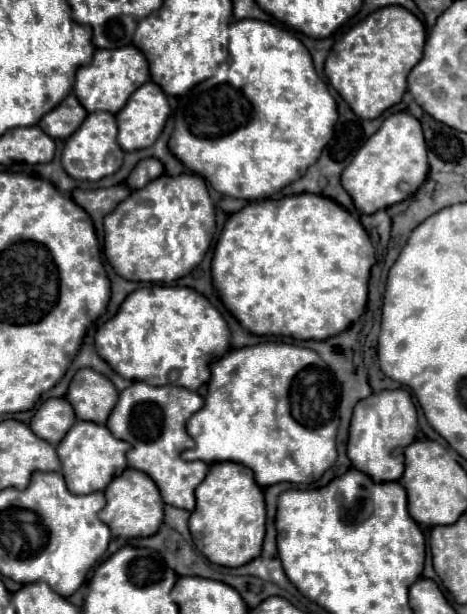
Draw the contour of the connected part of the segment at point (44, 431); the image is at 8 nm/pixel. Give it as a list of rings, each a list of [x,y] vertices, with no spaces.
[[[47,399],[37,413],[31,419],[31,429],[41,437],[43,441],[49,441],[51,445],[59,445],[61,437],[71,429],[75,423],[75,413],[69,401],[61,399]]]

